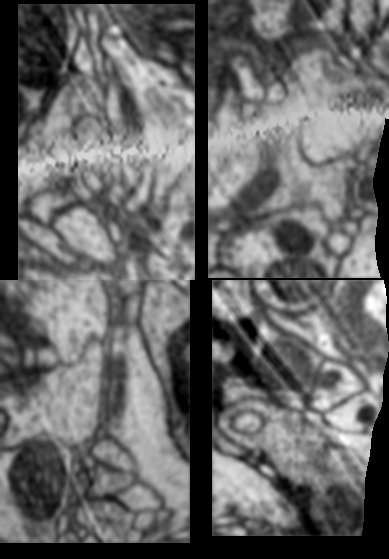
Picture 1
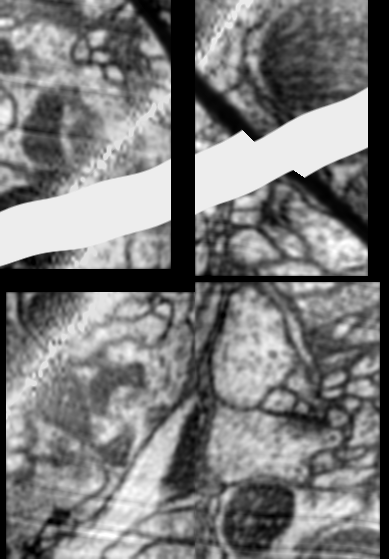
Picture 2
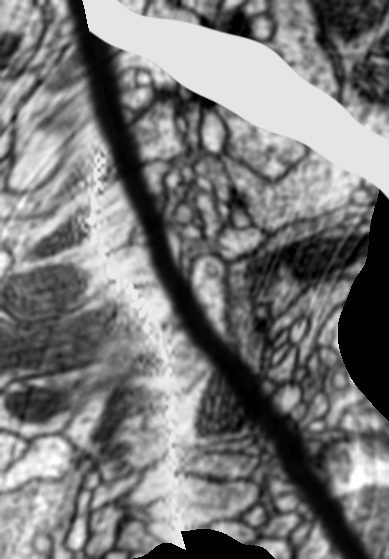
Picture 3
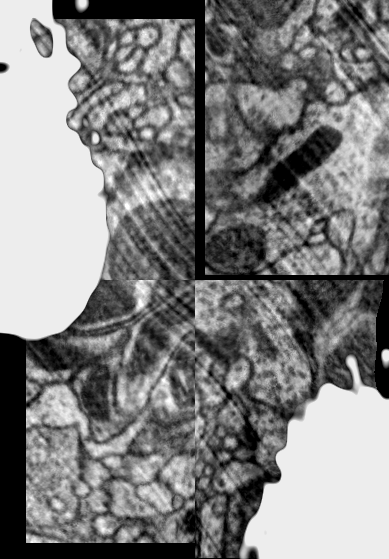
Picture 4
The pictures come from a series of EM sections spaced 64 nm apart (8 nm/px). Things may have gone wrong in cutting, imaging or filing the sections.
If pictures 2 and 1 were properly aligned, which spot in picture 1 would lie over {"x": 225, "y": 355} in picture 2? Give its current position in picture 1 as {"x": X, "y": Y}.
{"x": 97, "y": 310}

